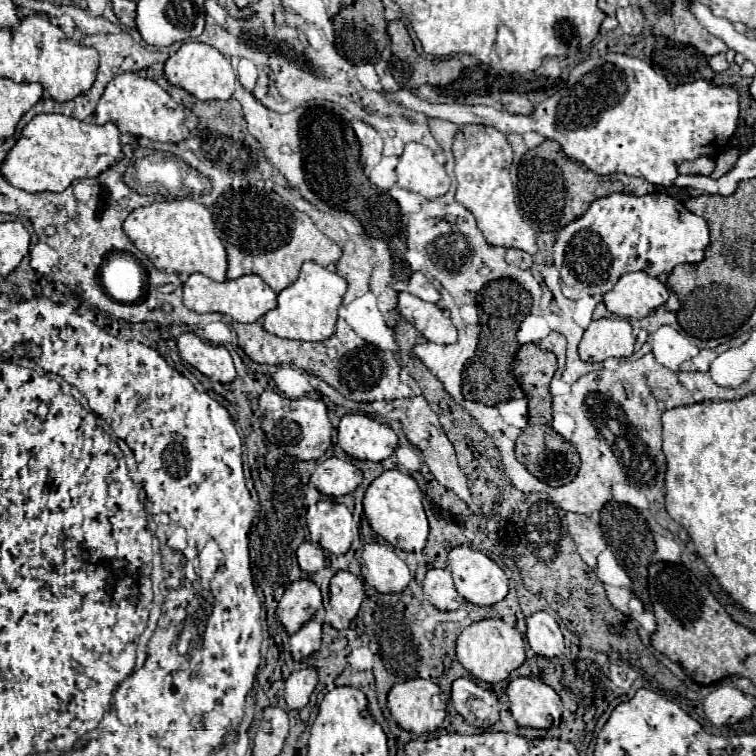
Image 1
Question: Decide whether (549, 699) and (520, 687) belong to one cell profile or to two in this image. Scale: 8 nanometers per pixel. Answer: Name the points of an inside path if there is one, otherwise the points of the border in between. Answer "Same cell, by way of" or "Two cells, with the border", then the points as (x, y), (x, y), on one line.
Same cell, by way of (534, 689)

